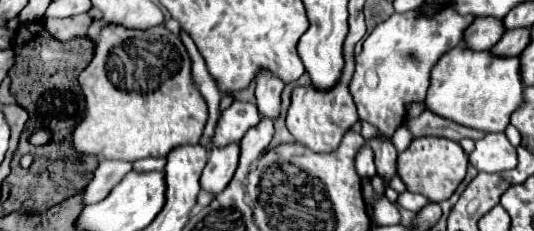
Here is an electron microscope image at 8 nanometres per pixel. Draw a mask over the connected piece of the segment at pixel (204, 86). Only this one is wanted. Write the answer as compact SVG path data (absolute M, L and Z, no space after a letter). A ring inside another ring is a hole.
M181 29L180 38L185 45L192 62L191 70L193 80L195 84L197 84L197 87L199 87L198 89L206 100L208 106L209 116L199 143L209 152L213 148L211 138L213 137L220 116L219 104L222 96L220 96L214 80L207 71L205 61L189 34Z

